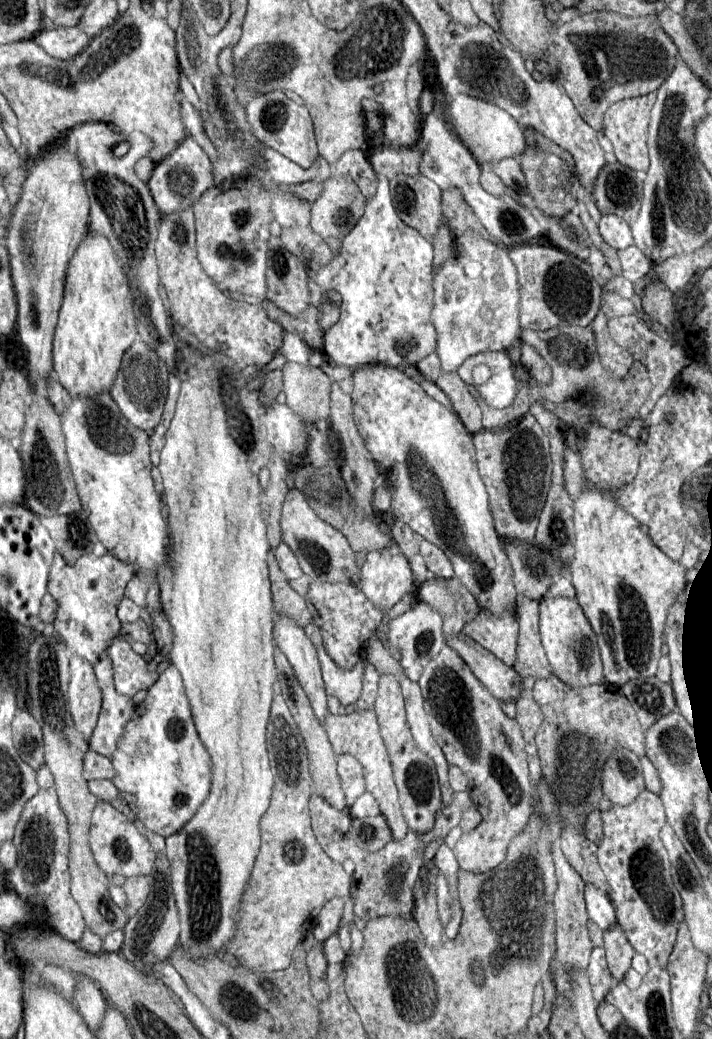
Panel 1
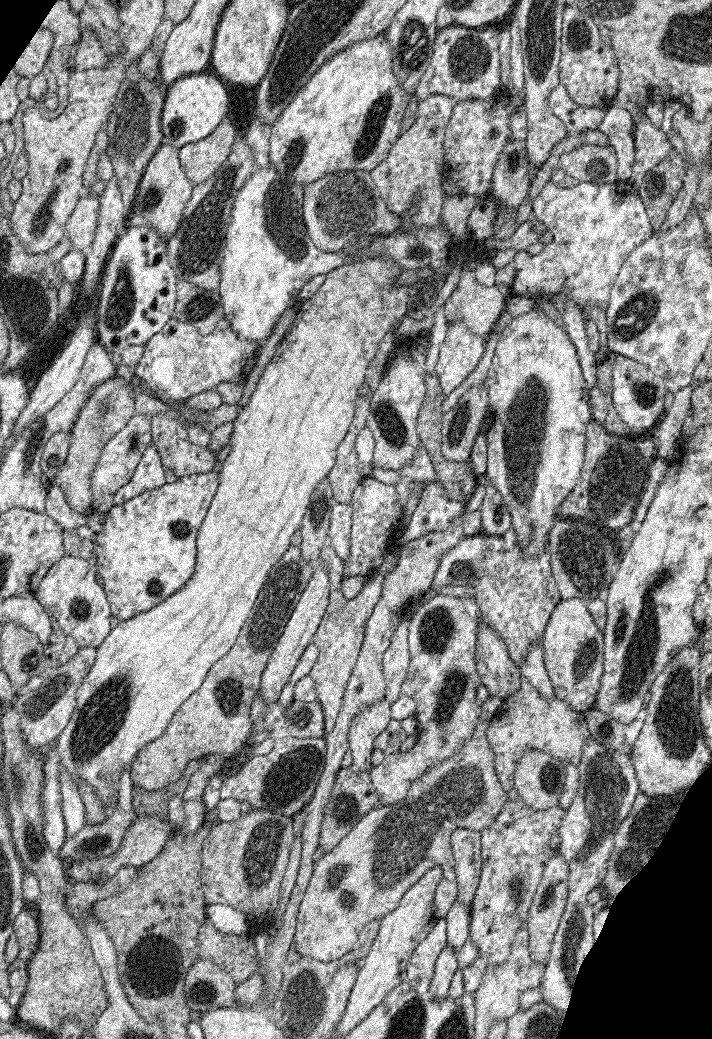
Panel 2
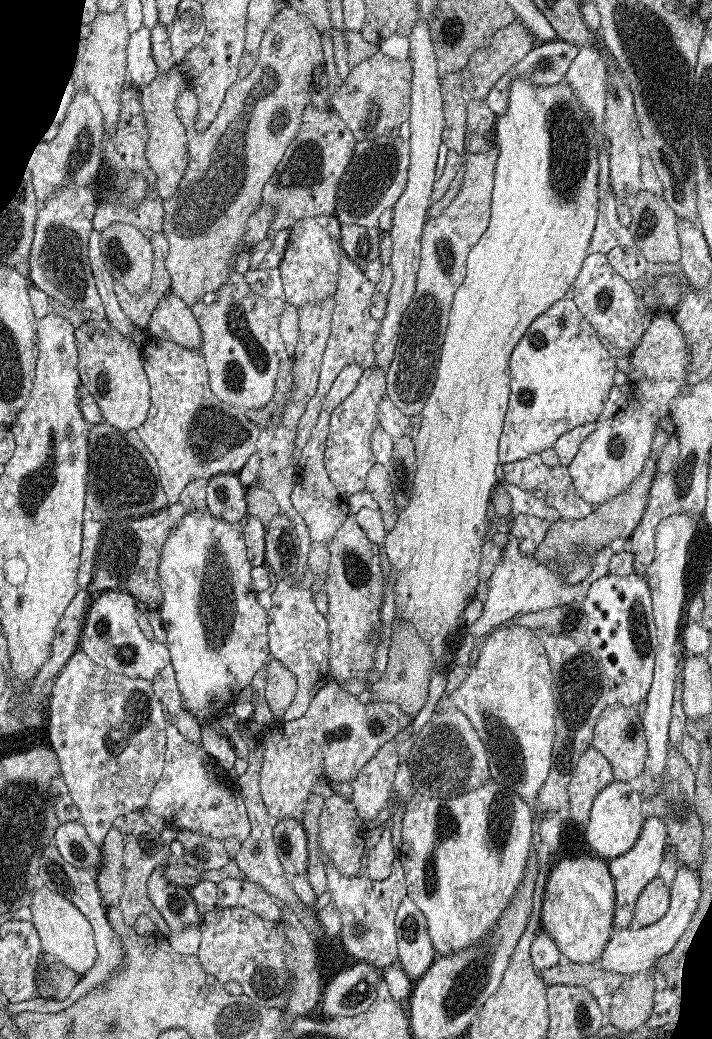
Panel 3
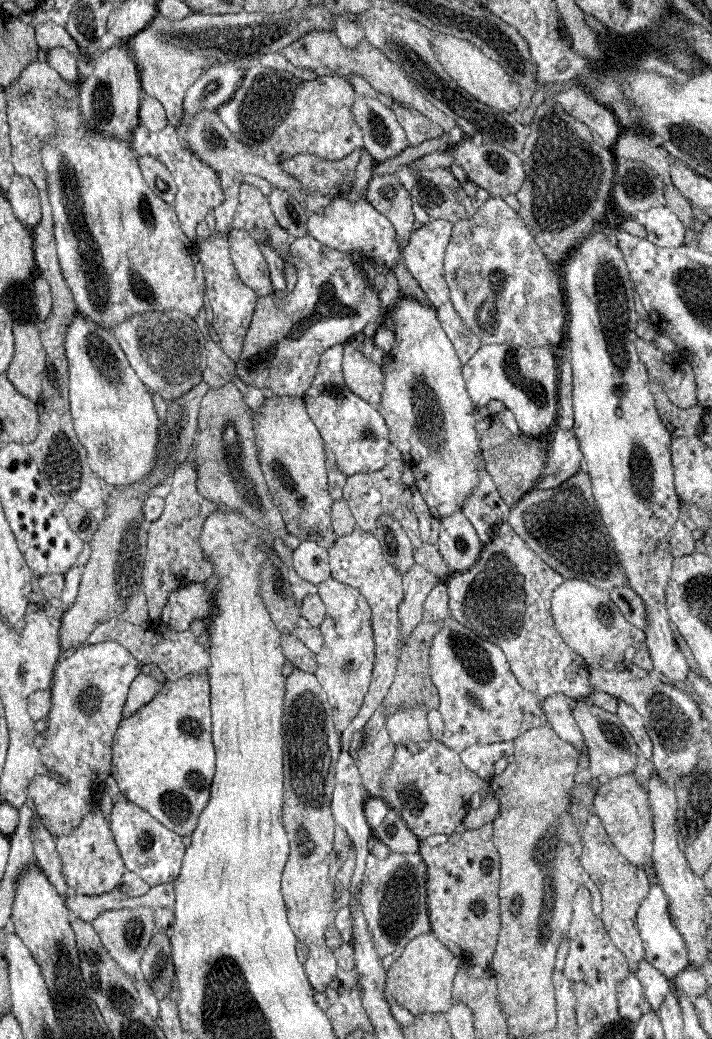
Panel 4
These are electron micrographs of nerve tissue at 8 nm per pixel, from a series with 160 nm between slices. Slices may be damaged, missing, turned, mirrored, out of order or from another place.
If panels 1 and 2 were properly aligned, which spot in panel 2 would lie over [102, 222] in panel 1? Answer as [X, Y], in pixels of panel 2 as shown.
[384, 55]

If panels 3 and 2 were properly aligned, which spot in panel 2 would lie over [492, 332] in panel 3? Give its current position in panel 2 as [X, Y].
[196, 603]

